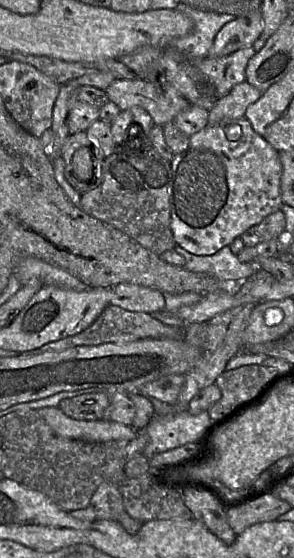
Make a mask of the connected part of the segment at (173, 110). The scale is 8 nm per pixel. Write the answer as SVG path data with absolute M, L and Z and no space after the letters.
M116 79L105 90L121 111L142 107L151 115L154 124L161 126L173 121L191 105L175 87L161 84L159 80Z

